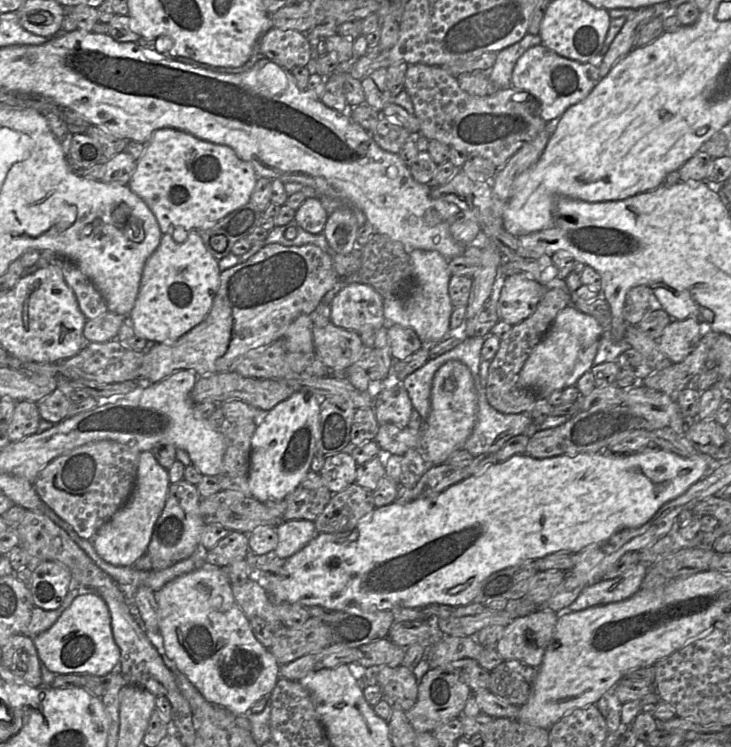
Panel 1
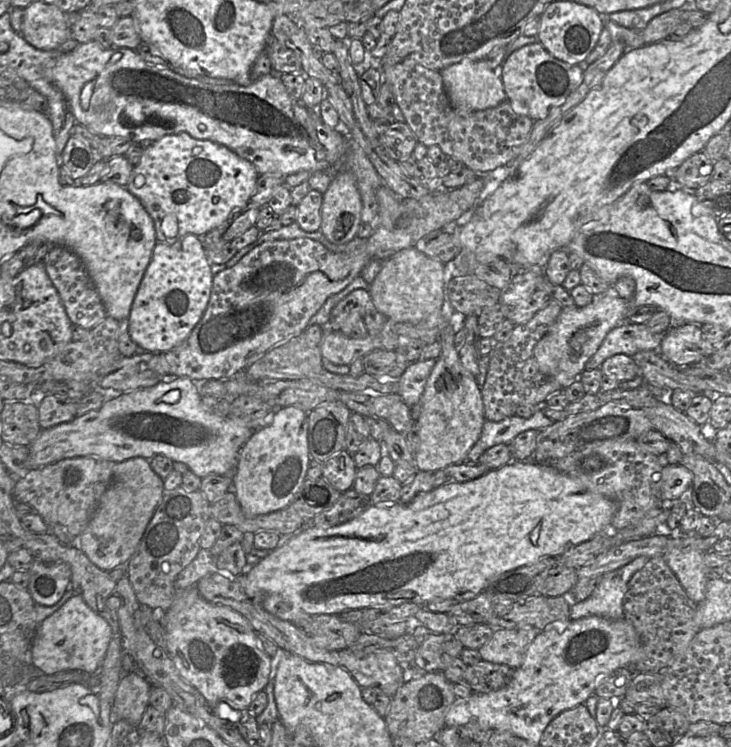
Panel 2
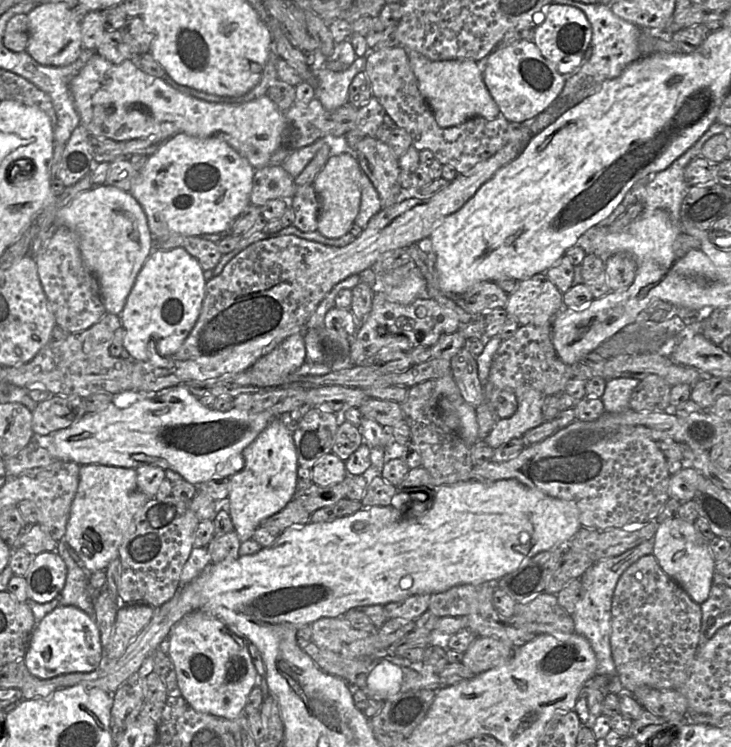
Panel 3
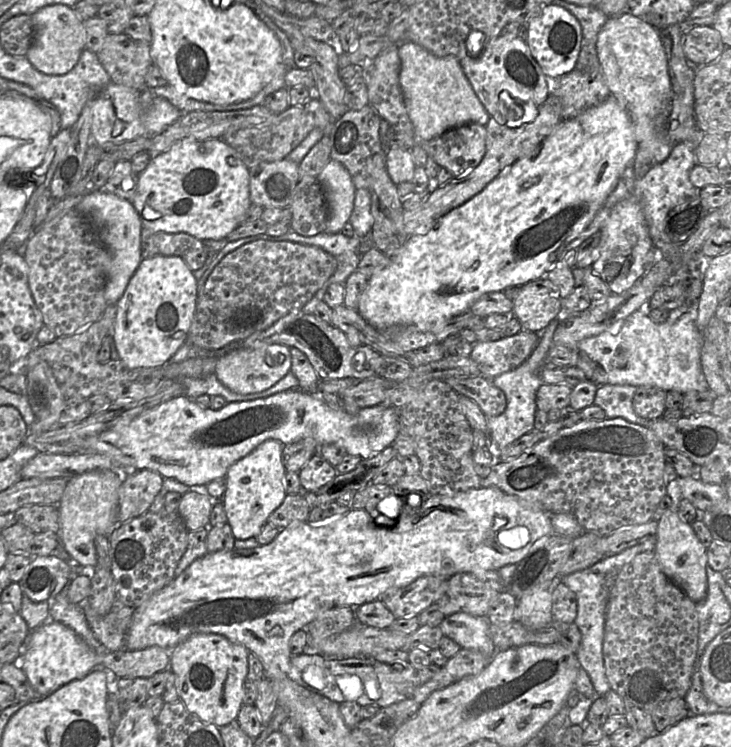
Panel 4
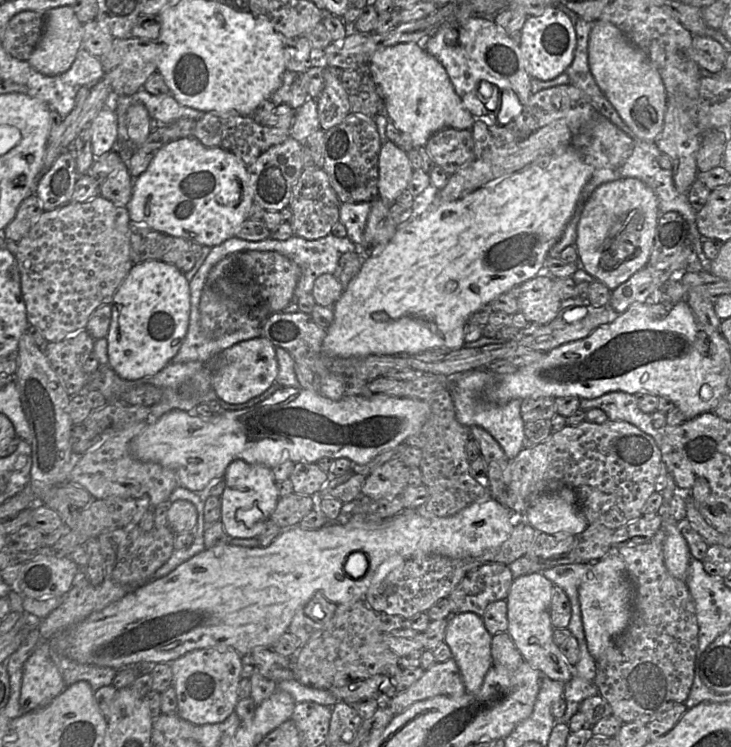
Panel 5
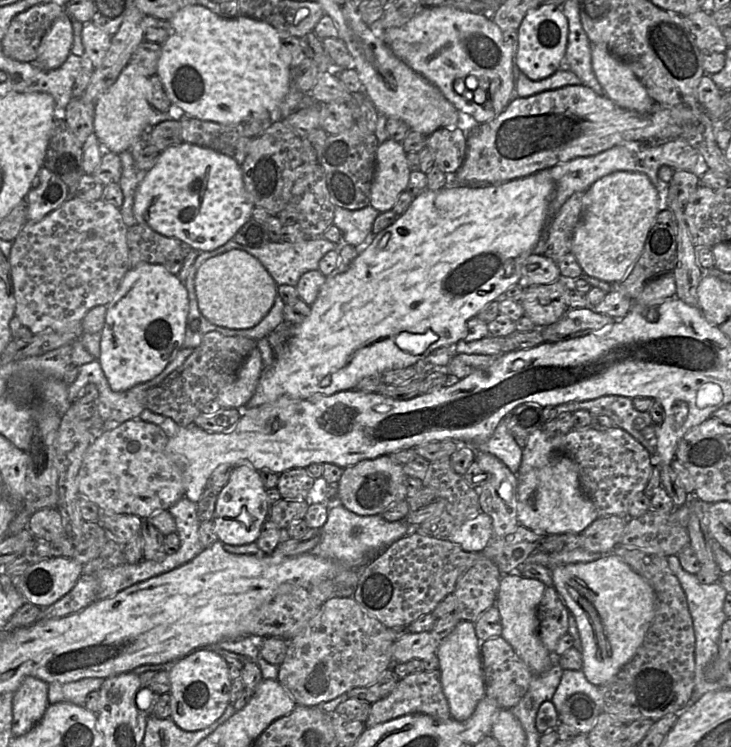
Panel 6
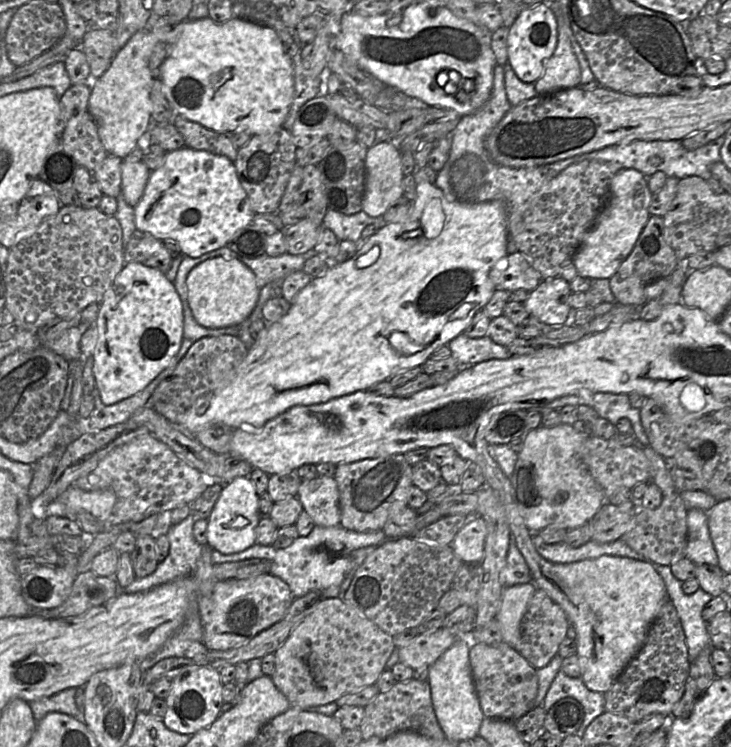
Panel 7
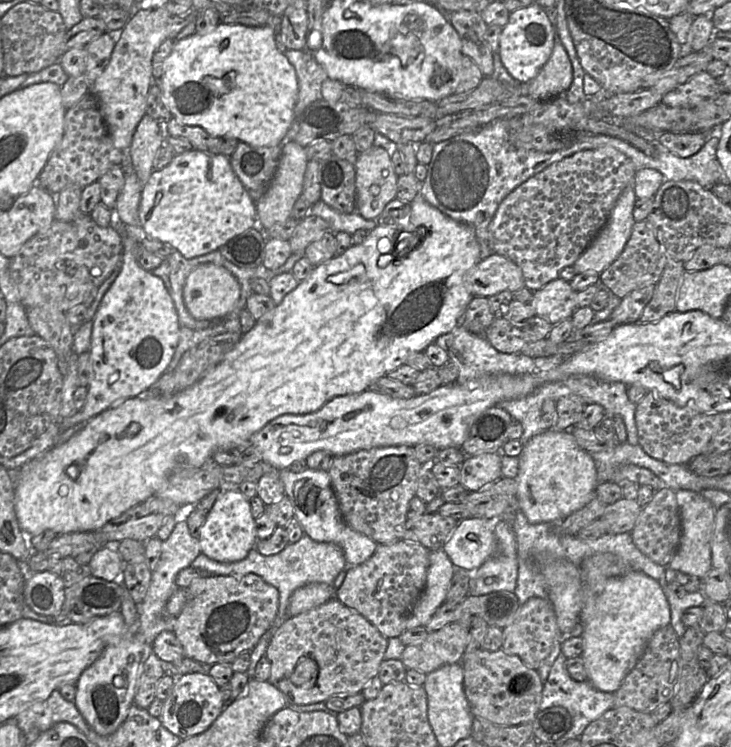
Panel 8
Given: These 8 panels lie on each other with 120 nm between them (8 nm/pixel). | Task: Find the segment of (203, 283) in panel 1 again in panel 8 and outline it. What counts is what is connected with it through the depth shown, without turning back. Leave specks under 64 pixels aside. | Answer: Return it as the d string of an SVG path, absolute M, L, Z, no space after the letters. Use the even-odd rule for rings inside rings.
M124 226L121 270L93 320L91 382L86 404L71 417L62 418L61 432L84 425L121 398L135 398L149 389L166 372L175 354L181 328L178 314L162 279L142 269L135 259L140 235L139 226Z

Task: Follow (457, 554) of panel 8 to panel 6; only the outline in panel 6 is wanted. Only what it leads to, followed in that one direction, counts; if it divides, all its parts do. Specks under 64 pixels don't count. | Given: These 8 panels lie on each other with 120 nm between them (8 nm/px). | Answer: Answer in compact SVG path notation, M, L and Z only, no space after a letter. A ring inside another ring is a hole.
M484 512L465 521L447 539L457 543L467 552L482 551L493 535L492 519Z

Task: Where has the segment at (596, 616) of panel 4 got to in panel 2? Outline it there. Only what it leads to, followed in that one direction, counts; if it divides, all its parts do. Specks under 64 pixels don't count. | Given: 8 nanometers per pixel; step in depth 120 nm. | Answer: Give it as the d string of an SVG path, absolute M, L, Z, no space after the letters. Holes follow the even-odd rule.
M639 556L624 566L603 574L599 584L588 598L573 602L570 606L570 619L598 616L615 621L624 618L623 599L628 582L648 559L645 556Z

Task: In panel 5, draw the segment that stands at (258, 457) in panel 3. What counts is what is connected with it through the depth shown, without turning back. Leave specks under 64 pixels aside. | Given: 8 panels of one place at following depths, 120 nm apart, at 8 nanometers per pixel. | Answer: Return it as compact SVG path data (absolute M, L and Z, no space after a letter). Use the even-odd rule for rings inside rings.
M244 460L232 461L224 474L225 489L220 497L221 518L230 538L259 537L280 499L272 468L263 464L250 464Z

